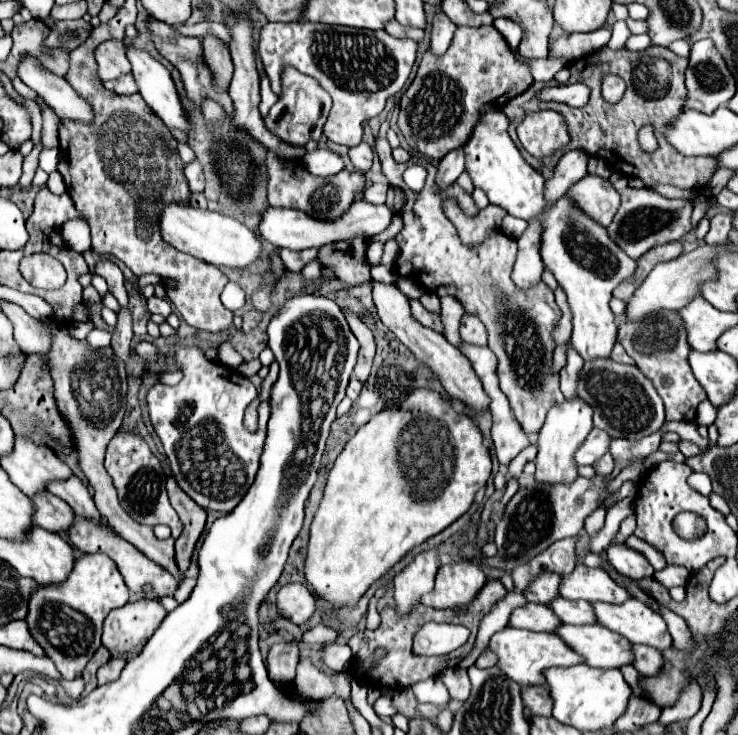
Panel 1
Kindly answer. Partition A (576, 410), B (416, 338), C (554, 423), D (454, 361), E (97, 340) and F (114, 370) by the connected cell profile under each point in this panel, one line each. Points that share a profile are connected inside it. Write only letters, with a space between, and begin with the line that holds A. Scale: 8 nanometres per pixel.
A C
B D
E
F

